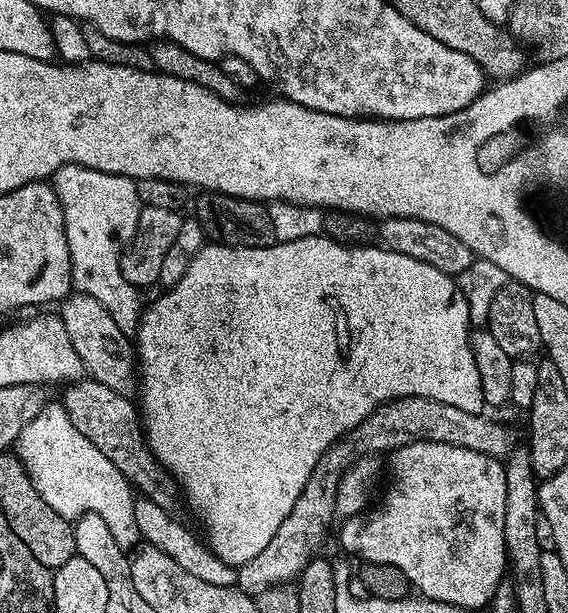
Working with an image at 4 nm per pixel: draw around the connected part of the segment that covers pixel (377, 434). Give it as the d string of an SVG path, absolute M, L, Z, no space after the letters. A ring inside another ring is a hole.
M425 396L398 398L374 410L354 431L349 432L343 440L337 440L326 450L326 454L322 454L322 458L318 458L318 466L314 466L310 482L306 482L302 494L298 494L294 510L286 514L286 522L278 526L274 538L270 538L270 543L262 549L258 558L239 565L238 587L244 592L255 594L295 581L299 577L306 565L321 551L319 548L328 536L328 527L336 516L336 491L344 477L344 471L353 460L361 456L391 454L411 440L429 440L446 442L446 446L478 450L478 454L487 456L507 457L514 448L511 430L496 420L487 420L486 417L484 414L458 410L458 406L446 406L446 402L438 402Z

